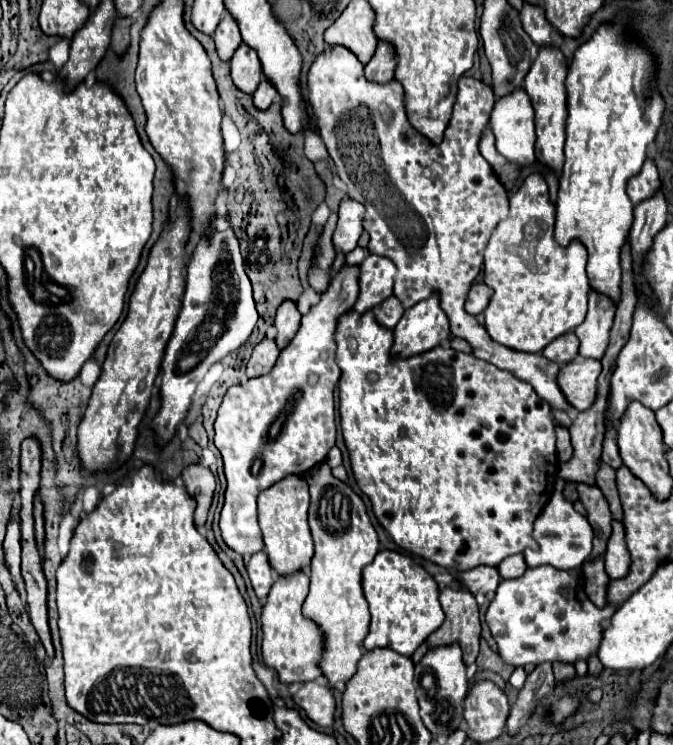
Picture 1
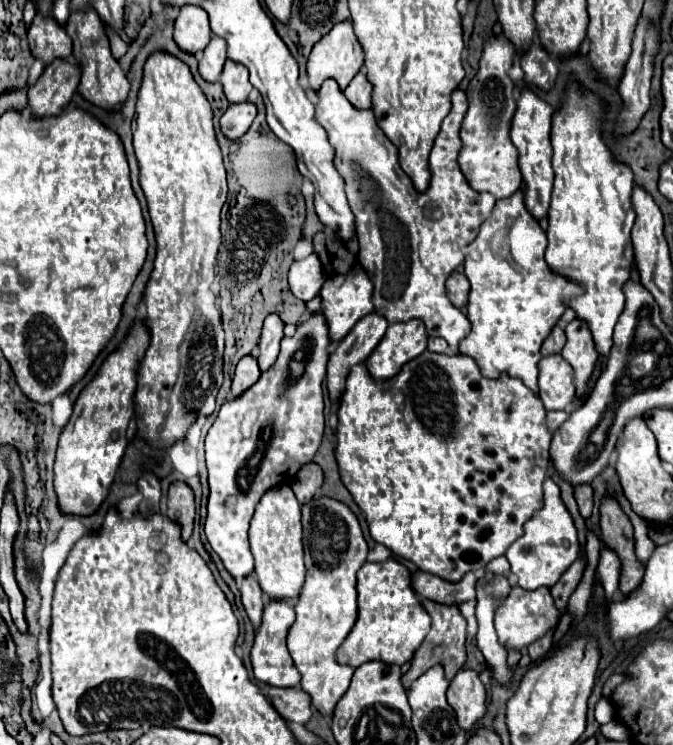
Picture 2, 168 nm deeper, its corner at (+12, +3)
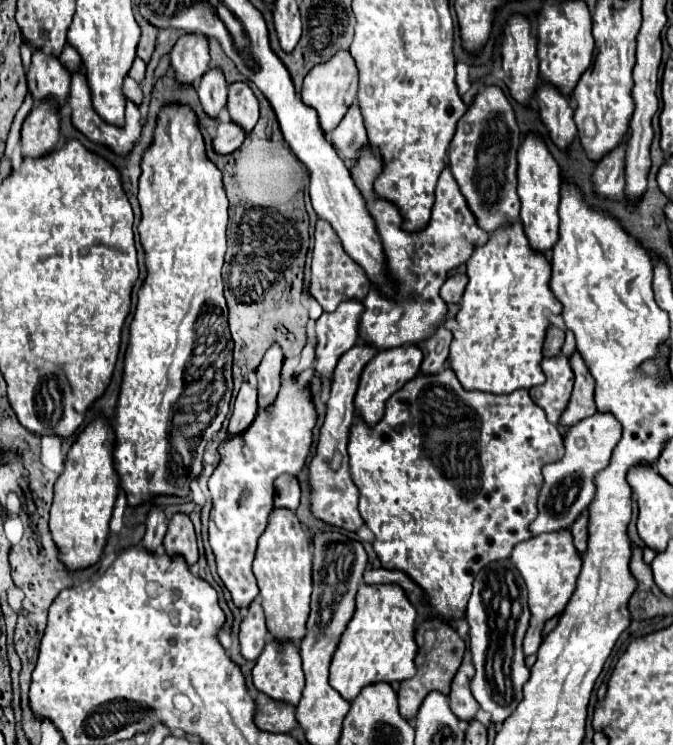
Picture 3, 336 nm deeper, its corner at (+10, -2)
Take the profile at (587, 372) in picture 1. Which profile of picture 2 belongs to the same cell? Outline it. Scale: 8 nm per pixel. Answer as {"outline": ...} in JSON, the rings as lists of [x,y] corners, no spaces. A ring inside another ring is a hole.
{"outline":[[[560,354],[540,360],[538,396],[546,410],[564,410],[574,400],[572,366]]]}

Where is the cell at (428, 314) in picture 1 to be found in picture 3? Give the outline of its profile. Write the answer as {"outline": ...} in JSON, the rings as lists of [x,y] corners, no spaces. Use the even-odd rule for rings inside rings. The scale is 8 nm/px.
{"outline":[[[400,345],[394,349],[378,351],[378,355],[364,367],[364,373],[360,377],[360,385],[356,391],[356,399],[354,399],[356,411],[364,417],[364,421],[370,421],[370,425],[374,425],[374,421],[382,417],[386,399],[394,395],[398,389],[402,389],[406,381],[418,375],[420,363],[422,363],[422,351],[418,345]]]}

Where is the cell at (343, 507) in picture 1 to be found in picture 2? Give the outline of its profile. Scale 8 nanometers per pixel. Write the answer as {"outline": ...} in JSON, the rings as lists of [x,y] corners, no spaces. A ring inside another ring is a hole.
{"outline":[[[314,498],[310,506],[302,508],[302,526],[304,526],[304,552],[306,552],[306,584],[296,604],[296,622],[288,634],[288,650],[294,658],[298,672],[302,674],[300,688],[310,696],[312,706],[322,716],[332,716],[338,700],[346,694],[350,686],[350,678],[354,674],[352,668],[336,664],[336,648],[344,642],[348,632],[352,630],[356,616],[358,616],[358,602],[356,602],[356,572],[366,562],[368,544],[362,536],[360,524],[352,510],[336,502],[332,498]]]}

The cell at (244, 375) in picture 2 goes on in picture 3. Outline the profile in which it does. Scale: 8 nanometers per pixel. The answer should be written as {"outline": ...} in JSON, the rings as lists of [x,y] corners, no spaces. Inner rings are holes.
{"outline":[[[244,381],[238,391],[238,397],[234,401],[234,409],[232,409],[232,417],[230,417],[230,425],[228,425],[230,435],[242,433],[254,421],[256,411],[258,411],[256,387],[252,387],[248,381]]]}

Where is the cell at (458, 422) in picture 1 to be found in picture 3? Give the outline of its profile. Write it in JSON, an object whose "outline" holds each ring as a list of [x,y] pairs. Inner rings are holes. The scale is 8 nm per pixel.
{"outline":[[[446,367],[444,371],[440,371],[440,373],[436,373],[436,375],[424,375],[424,373],[418,373],[418,375],[414,377],[414,381],[408,381],[408,383],[404,385],[404,389],[396,391],[396,393],[386,401],[384,417],[382,417],[376,425],[368,425],[368,423],[358,415],[358,417],[354,419],[354,423],[352,423],[352,427],[350,427],[350,441],[348,441],[350,473],[352,473],[352,481],[354,481],[354,485],[356,485],[358,491],[360,491],[360,515],[362,515],[362,519],[366,521],[366,525],[370,527],[370,531],[374,533],[374,551],[376,551],[378,559],[382,561],[382,567],[386,567],[386,569],[400,569],[400,571],[404,571],[406,575],[410,575],[410,577],[412,577],[412,579],[414,579],[414,581],[416,581],[416,583],[426,591],[424,595],[428,597],[428,603],[430,603],[432,609],[434,609],[434,613],[430,613],[430,617],[432,617],[432,615],[438,615],[438,617],[446,619],[446,621],[454,621],[454,619],[462,617],[462,613],[464,613],[464,609],[466,609],[466,603],[468,603],[468,597],[470,597],[470,593],[472,593],[472,581],[474,581],[474,577],[476,577],[476,573],[478,573],[480,569],[484,569],[484,567],[486,567],[488,563],[492,563],[492,561],[508,559],[516,543],[530,539],[530,521],[534,521],[534,517],[538,517],[538,493],[540,493],[540,489],[542,489],[542,467],[544,467],[546,463],[550,463],[550,461],[558,461],[558,459],[562,459],[562,453],[564,453],[564,445],[562,445],[562,435],[560,435],[558,427],[552,425],[550,421],[546,421],[546,413],[542,413],[542,409],[538,409],[538,405],[534,405],[534,401],[530,399],[530,395],[528,395],[526,389],[516,389],[516,391],[512,391],[512,393],[508,393],[508,395],[494,395],[494,393],[466,391],[466,389],[462,389],[462,383],[458,381],[456,373],[454,373],[450,367]]]}

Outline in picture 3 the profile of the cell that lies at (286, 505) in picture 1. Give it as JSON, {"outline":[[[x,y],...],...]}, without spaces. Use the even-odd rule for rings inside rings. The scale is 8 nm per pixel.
{"outline":[[[290,509],[270,511],[270,523],[258,539],[254,575],[258,579],[262,607],[266,613],[266,625],[272,637],[298,643],[306,633],[306,619],[310,613],[312,553],[310,541],[306,539],[296,513],[290,513]]]}

